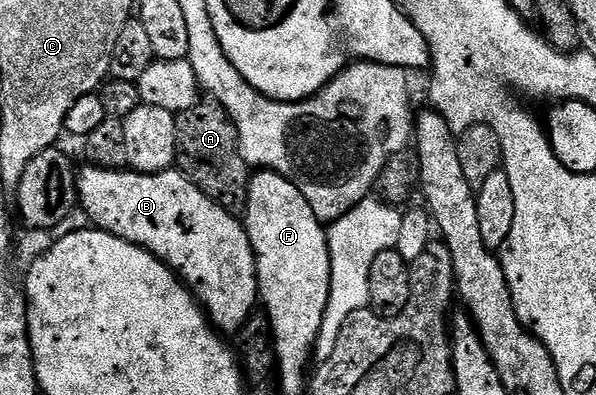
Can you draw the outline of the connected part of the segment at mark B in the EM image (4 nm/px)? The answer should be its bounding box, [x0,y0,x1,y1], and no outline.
[78,165,260,333]

